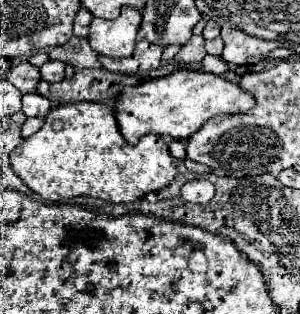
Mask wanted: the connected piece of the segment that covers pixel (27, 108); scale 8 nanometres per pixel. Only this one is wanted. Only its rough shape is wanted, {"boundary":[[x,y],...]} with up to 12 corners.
{"boundary":[[36,92],[22,96],[26,116],[46,118],[52,102]]}

